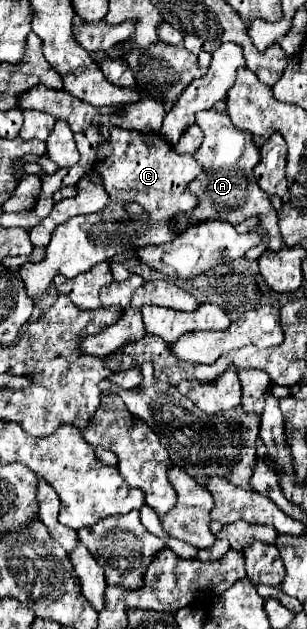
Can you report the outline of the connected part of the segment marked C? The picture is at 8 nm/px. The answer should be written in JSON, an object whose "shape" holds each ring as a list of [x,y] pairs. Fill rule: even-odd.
{"shape":[[[113,127],[109,141],[97,149],[95,169],[103,177],[111,203],[95,215],[73,217],[57,227],[47,247],[47,257],[21,267],[19,273],[25,281],[25,289],[33,299],[47,291],[57,273],[73,279],[101,261],[111,261],[115,255],[133,255],[135,249],[145,245],[169,243],[181,233],[175,227],[175,215],[189,213],[197,207],[197,197],[193,197],[187,187],[201,173],[201,165],[197,165],[193,155],[175,153],[173,145],[155,131],[143,133]],[[129,203],[139,203],[143,207],[141,217],[125,217],[125,205]]]}

